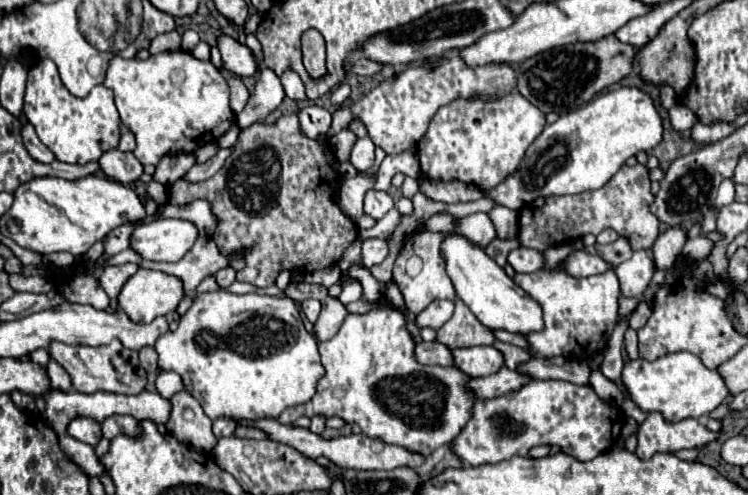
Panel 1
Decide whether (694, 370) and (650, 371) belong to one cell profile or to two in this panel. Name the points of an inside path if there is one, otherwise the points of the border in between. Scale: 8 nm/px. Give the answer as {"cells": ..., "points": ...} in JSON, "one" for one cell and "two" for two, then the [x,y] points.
{"cells":"one","points":[[691,367],[673,376]]}

